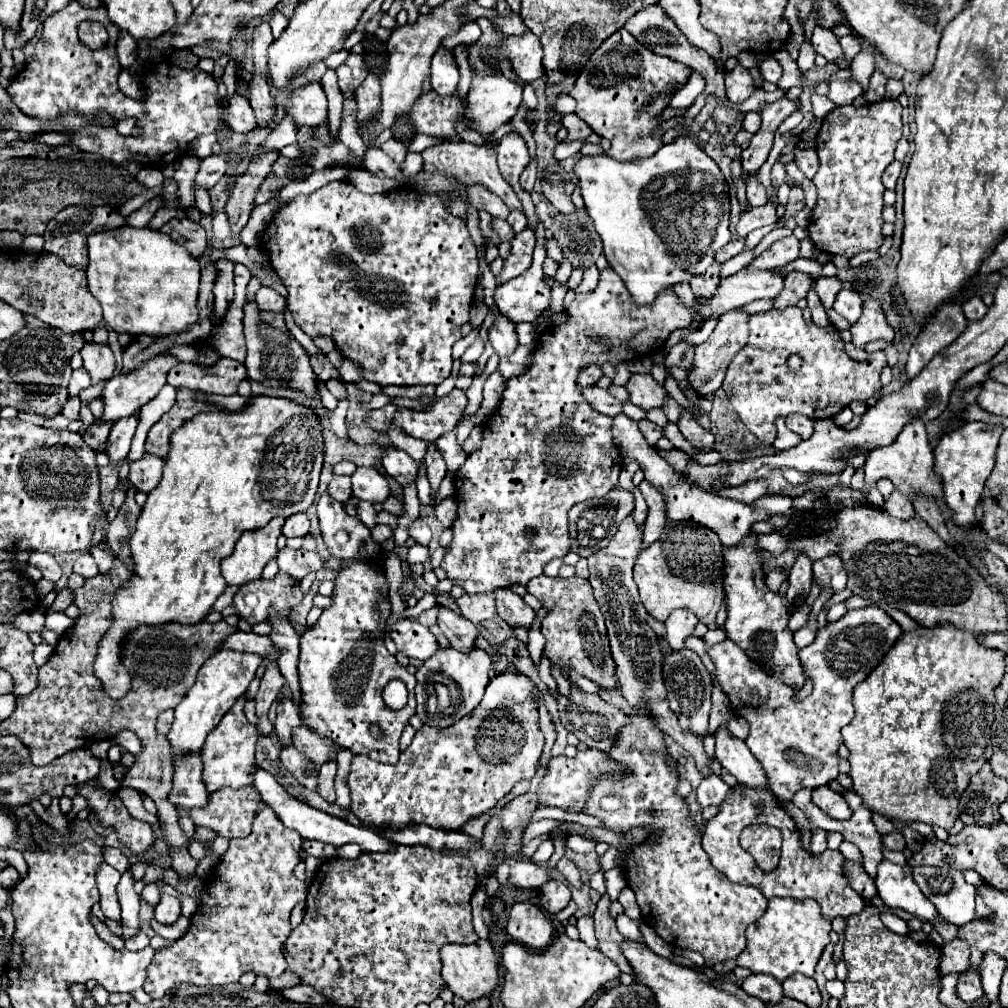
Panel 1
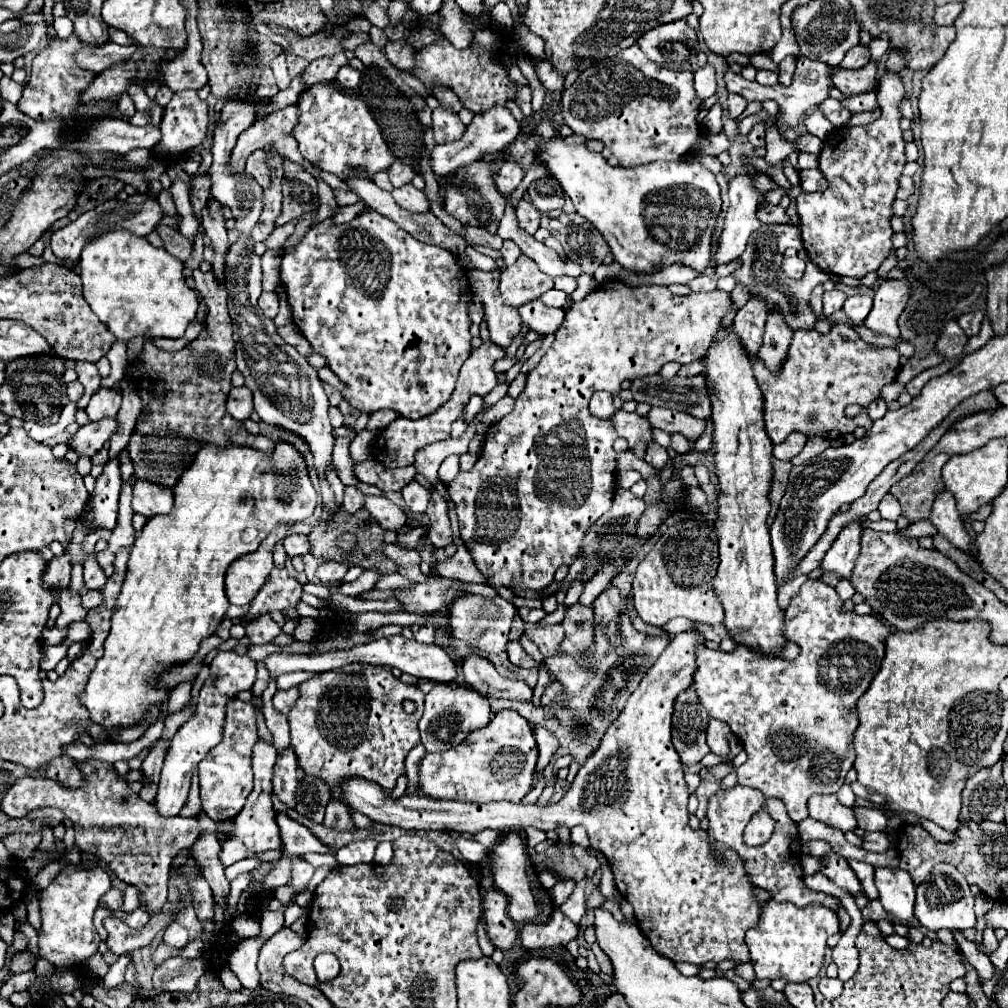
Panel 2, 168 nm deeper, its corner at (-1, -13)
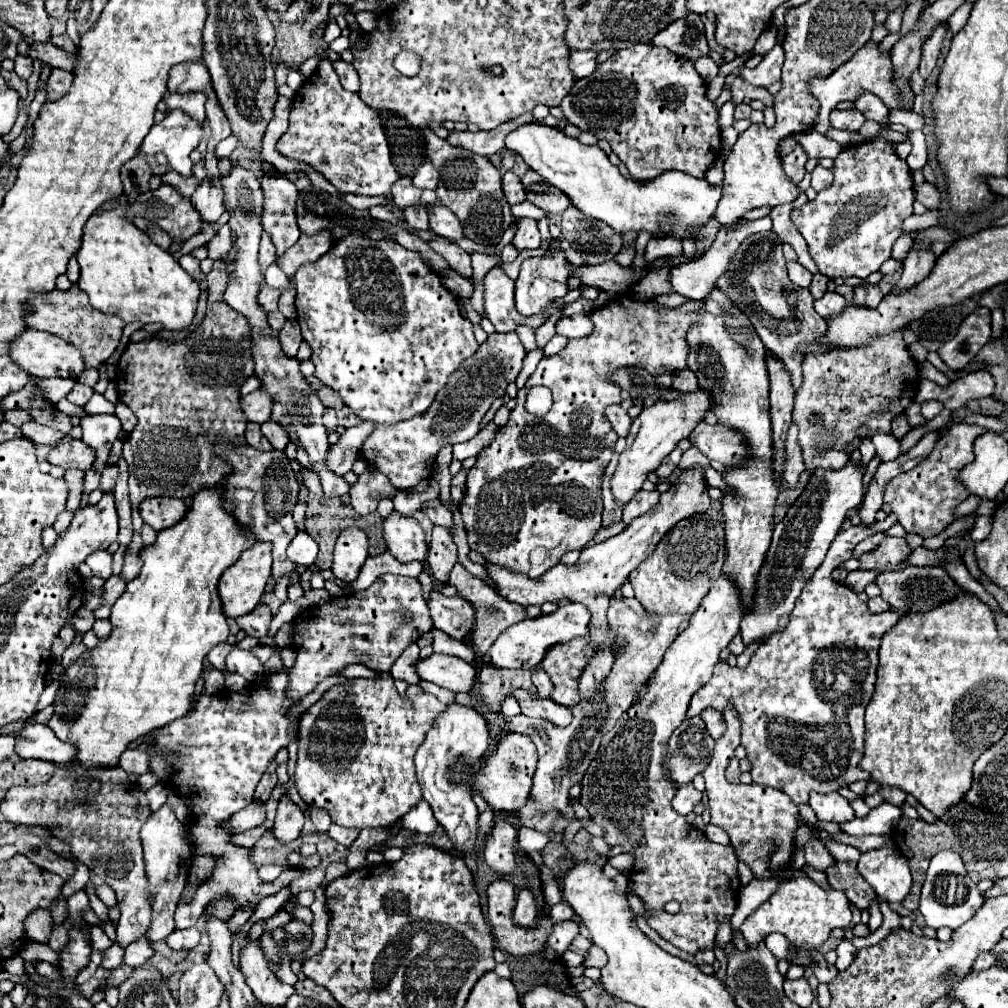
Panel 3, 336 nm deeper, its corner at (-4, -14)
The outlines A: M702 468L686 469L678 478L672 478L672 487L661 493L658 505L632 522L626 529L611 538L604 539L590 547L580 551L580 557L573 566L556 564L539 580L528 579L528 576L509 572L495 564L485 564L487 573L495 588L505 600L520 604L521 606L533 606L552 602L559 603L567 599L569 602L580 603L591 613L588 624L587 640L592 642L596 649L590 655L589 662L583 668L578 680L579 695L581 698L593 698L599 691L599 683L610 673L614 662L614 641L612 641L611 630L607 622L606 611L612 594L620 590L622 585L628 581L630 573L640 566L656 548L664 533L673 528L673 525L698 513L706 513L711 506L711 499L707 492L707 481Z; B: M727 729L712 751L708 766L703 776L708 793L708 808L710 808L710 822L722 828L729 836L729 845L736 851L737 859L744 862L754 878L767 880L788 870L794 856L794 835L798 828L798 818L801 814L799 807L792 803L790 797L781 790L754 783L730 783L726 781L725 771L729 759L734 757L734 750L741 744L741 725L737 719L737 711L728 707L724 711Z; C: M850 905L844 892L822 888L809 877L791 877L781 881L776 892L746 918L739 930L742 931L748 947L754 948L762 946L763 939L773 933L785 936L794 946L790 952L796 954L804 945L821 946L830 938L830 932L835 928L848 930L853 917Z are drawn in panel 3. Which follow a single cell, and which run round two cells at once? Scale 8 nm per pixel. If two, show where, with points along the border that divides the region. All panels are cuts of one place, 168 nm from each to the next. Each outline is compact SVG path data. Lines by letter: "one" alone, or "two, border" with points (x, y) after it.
A: one
B: one
C: one

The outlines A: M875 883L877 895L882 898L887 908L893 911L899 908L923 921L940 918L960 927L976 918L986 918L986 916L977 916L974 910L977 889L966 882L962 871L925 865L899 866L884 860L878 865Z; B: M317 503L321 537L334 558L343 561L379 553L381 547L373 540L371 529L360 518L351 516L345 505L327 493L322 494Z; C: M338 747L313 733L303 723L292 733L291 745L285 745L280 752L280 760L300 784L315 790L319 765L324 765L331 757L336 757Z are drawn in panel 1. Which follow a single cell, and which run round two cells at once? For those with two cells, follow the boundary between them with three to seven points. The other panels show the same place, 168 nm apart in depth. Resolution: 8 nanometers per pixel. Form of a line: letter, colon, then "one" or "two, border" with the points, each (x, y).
A: two, border (909, 867), (911, 877), (917, 883), (921, 893), (935, 908), (938, 917)
B: one
C: two, border (291, 745), (305, 754), (318, 765)

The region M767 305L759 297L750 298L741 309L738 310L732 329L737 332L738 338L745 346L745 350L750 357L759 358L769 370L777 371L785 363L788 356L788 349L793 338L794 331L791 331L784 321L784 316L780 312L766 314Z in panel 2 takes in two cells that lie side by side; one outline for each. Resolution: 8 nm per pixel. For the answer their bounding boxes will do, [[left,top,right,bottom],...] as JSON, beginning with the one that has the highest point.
[[732,297,768,358],[756,312,793,371]]

